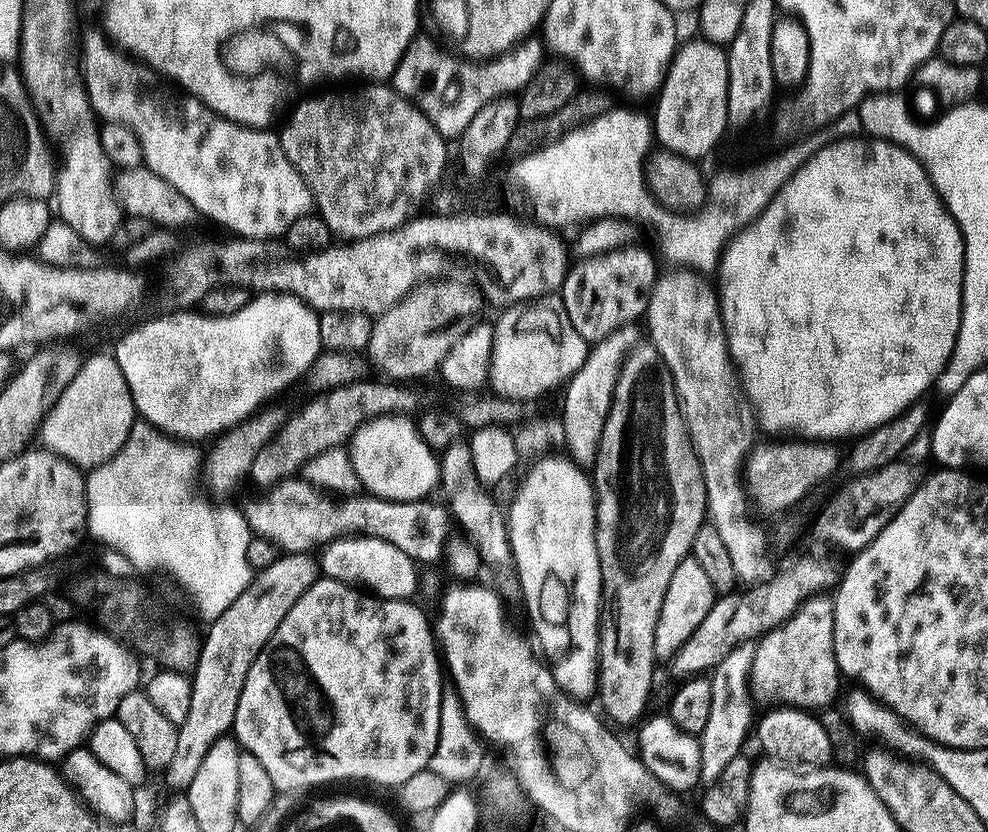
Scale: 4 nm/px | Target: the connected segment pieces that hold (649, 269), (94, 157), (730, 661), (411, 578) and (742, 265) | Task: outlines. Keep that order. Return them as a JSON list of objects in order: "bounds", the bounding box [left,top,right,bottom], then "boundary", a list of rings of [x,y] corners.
[{"bounds":[562,246,658,342],"boundary":[[[625,246],[599,256],[589,256],[581,259],[579,261],[581,264],[573,263],[569,267],[562,289],[564,315],[584,340],[589,342],[605,340],[607,336],[619,333],[624,330],[620,328],[634,323],[639,316],[641,319],[647,313],[648,297],[652,294],[652,287],[656,285],[658,271],[656,272],[655,258],[646,249],[636,247]]]},{"bounds":[54,132,122,246],"boundary":[[[84,132],[84,136],[76,136],[76,144],[72,144],[67,161],[64,176],[56,174],[54,204],[56,208],[64,204],[64,213],[59,219],[93,246],[102,245],[103,240],[111,241],[122,228],[122,204],[114,191],[114,168],[108,153],[102,150],[100,140],[92,140],[92,132]]]},{"bounds":[700,642,756,785],"boundary":[[[740,642],[732,648],[722,662],[711,673],[712,701],[710,702],[710,718],[706,718],[706,726],[700,733],[700,778],[705,785],[712,784],[714,778],[726,768],[730,758],[741,755],[744,739],[748,732],[753,731],[754,716],[752,708],[754,702],[750,697],[750,671],[752,658],[756,653],[756,644]]]},{"bounds":[320,538,418,600],"boundary":[[[337,538],[323,549],[320,564],[329,580],[359,586],[385,600],[408,600],[418,588],[418,568],[396,545],[377,538]]]},{"bounds":[718,138,964,442],"boundary":[[[853,138],[850,140],[835,140],[830,146],[818,150],[810,162],[806,162],[797,172],[778,190],[778,194],[766,205],[751,223],[740,229],[724,248],[718,263],[718,277],[720,276],[720,288],[718,284],[718,303],[720,306],[720,323],[724,325],[724,342],[729,357],[740,367],[740,376],[744,379],[744,392],[756,411],[756,420],[768,432],[773,432],[776,438],[799,438],[804,442],[840,442],[843,436],[859,438],[874,428],[882,427],[886,422],[896,419],[904,413],[912,404],[921,399],[920,396],[928,387],[933,387],[934,381],[939,377],[940,371],[948,364],[952,348],[956,344],[956,335],[960,332],[960,305],[964,294],[964,235],[960,233],[956,219],[948,213],[944,207],[944,199],[936,193],[932,180],[926,174],[926,170],[907,150],[899,144],[892,144],[889,140],[877,140],[875,138]]]}]

